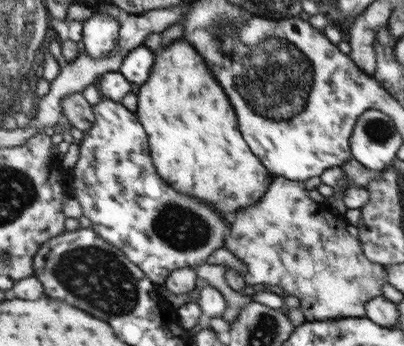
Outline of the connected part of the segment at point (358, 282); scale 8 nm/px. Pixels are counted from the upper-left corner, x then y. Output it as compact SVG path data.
M271 176L270 184L267 184L267 192L263 193L263 197L253 203L253 205L247 208L240 208L238 212L232 215L228 226L229 232L225 236L223 242L233 256L235 256L242 264L245 265L247 273L243 277L246 284L270 284L271 286L279 286L283 292L296 296L299 300L299 309L303 313L303 318L306 322L313 322L335 319L335 318L364 318L366 316L365 304L374 296L382 295L382 284L386 282L386 268L375 263L371 263L367 260L366 255L362 252L360 247L360 241L356 240L351 234L347 233L346 226L348 222L337 213L333 212L326 201L322 203L315 203L308 196L308 191L305 190L303 182L287 180L283 177Z

